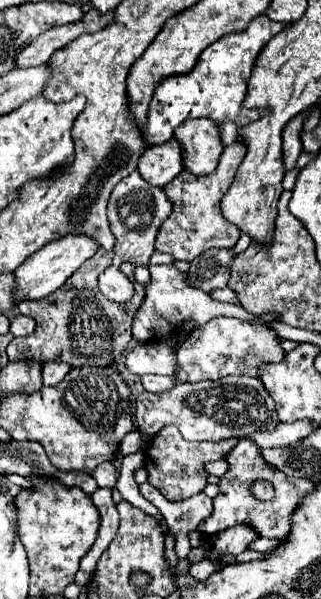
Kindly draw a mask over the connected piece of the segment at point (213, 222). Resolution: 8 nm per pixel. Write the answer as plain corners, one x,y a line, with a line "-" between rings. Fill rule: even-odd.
234,141
224,149
224,155
220,157
220,163
214,173
206,177
204,175
196,177
188,171
182,171
176,179
172,179
164,187
172,203
172,215
164,221
164,225
156,235
156,251
170,253
174,259
180,261
192,261
194,257
198,257
208,249
224,249
224,247
230,249
238,241
240,231
220,215
220,199
232,185
236,169
242,163
244,155
246,145
242,141

